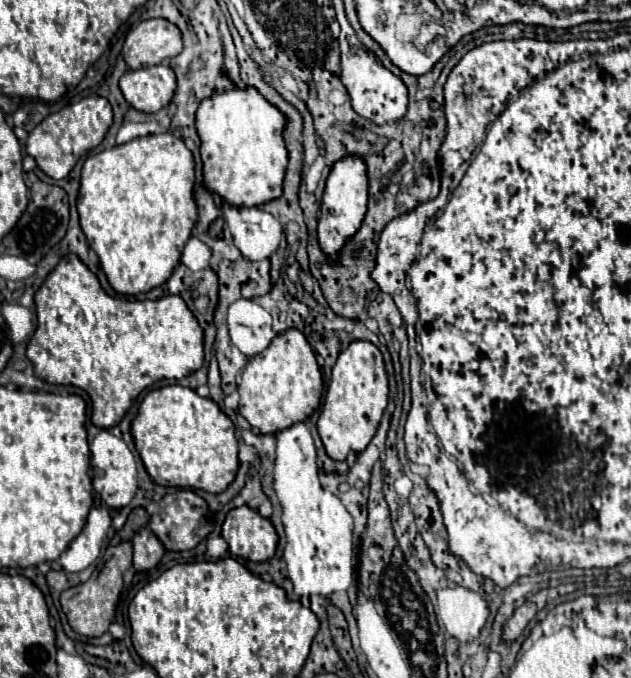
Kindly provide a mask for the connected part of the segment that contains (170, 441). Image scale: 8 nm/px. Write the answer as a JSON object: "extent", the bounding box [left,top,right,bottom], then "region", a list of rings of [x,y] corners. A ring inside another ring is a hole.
{"extent":[132,385,238,493],"region":[[[168,385],[150,391],[132,421],[132,437],[136,443],[136,451],[140,453],[148,475],[164,487],[190,487],[202,489],[208,493],[222,493],[236,475],[238,469],[238,439],[232,421],[220,411],[220,407],[206,397],[200,397],[194,389]]]}

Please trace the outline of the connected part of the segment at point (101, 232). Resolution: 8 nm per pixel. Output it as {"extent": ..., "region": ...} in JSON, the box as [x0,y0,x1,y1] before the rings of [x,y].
{"extent":[76,133,198,295],"region":[[[160,133],[160,135],[146,135],[146,137],[138,137],[130,143],[124,143],[124,145],[116,145],[112,149],[106,149],[102,153],[96,153],[96,155],[90,155],[86,161],[84,161],[84,169],[82,169],[82,177],[80,177],[80,191],[78,191],[78,201],[76,201],[76,209],[78,209],[78,215],[80,215],[80,225],[82,225],[82,231],[86,235],[86,241],[90,245],[92,251],[96,251],[98,259],[100,259],[100,265],[108,277],[108,283],[110,287],[120,293],[120,295],[140,295],[140,293],[146,293],[158,285],[162,285],[170,273],[174,271],[174,267],[178,265],[180,261],[180,253],[186,245],[186,241],[190,239],[192,235],[192,227],[198,219],[196,215],[196,205],[194,205],[194,199],[192,199],[192,187],[194,187],[194,157],[190,153],[190,149],[184,145],[182,139],[174,137],[172,133]]]}

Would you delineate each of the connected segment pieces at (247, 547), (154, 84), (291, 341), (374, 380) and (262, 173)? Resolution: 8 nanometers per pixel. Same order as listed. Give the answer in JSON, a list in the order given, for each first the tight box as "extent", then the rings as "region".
[{"extent":[222,507,278,563],"region":[[[236,507],[228,513],[222,525],[222,537],[232,557],[256,563],[268,561],[278,543],[272,523],[250,507]]]},{"extent":[120,63,176,113],"region":[[[168,63],[126,71],[120,79],[120,91],[136,111],[154,113],[170,103],[176,91],[176,75]]]},{"extent":[238,329,322,435],"region":[[[288,329],[276,335],[266,351],[254,355],[246,363],[238,393],[240,415],[264,435],[278,433],[298,421],[308,419],[308,415],[320,405],[322,373],[306,337],[298,329]]]},{"extent":[318,341,388,461],"region":[[[352,341],[348,349],[340,353],[332,369],[332,379],[318,417],[318,433],[328,457],[334,461],[346,461],[350,453],[360,455],[372,441],[386,405],[388,379],[382,353],[368,341]]]},{"extent":[196,87,288,207],"region":[[[234,87],[202,101],[196,113],[196,131],[200,135],[204,189],[234,207],[260,207],[278,199],[288,161],[282,141],[284,125],[286,117],[256,89]]]}]

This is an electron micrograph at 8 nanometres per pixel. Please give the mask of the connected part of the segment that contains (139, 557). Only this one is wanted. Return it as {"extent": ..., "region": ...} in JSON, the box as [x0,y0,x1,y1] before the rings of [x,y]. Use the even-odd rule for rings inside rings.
{"extent":[132,527,164,571],"region":[[[142,527],[134,535],[132,547],[134,547],[134,569],[136,571],[148,571],[156,567],[164,555],[164,545],[158,541],[158,537],[154,537],[154,533],[150,533],[148,527]]]}

